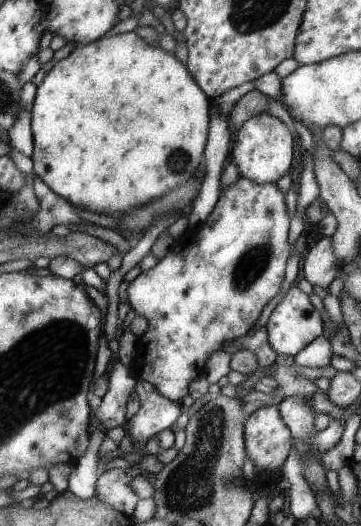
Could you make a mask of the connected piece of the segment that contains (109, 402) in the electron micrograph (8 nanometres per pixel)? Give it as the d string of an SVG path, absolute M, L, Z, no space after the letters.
M120 360L112 367L108 376L109 388L101 399L101 404L94 409L94 418L100 422L103 432L108 432L114 427L122 427L126 420L126 402L136 385L137 378L130 372L130 368Z

